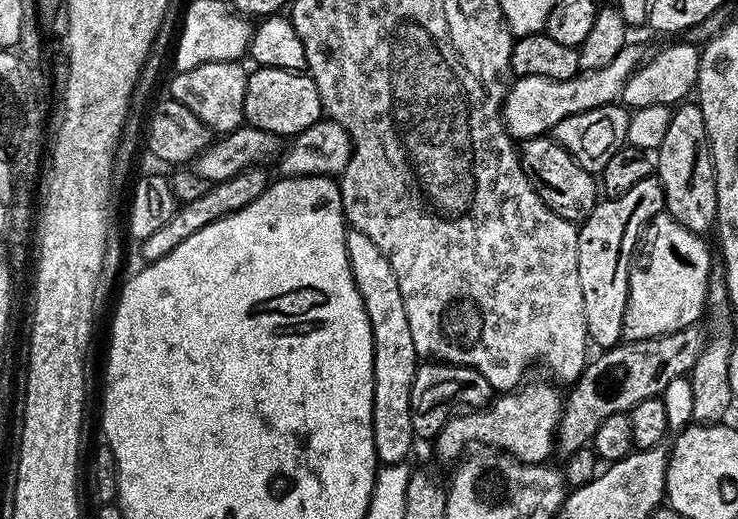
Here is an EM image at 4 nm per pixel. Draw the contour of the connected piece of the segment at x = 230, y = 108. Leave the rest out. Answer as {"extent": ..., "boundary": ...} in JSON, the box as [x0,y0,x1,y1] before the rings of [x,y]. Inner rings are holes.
{"extent":[167,60,248,134],"boundary":[[[235,60],[206,62],[185,72],[176,72],[168,84],[167,95],[177,100],[186,110],[193,112],[209,130],[216,134],[227,134],[245,123],[244,103],[248,72],[243,63]]]}

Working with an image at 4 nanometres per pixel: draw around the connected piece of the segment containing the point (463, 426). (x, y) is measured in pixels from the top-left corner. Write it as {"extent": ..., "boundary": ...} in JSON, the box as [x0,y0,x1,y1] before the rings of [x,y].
{"extent":[435,380,565,464],"boundary":[[[544,380],[528,383],[497,395],[486,408],[450,417],[435,438],[437,454],[444,460],[456,462],[473,446],[487,446],[515,456],[526,464],[545,463],[549,459],[548,451],[557,443],[557,428],[565,401],[556,393],[555,383],[547,384]]]}

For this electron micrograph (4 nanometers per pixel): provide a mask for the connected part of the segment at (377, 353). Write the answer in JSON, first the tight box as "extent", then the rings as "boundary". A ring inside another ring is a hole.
{"extent":[346,230,418,465],"boundary":[[[355,230],[348,232],[346,238],[346,254],[350,258],[350,270],[354,274],[354,286],[362,298],[362,306],[366,306],[366,318],[370,318],[370,330],[374,342],[374,450],[376,459],[381,465],[402,464],[409,458],[414,437],[410,422],[410,386],[414,382],[414,374],[418,357],[414,350],[414,338],[410,335],[410,321],[406,319],[406,306],[402,303],[402,294],[398,290],[398,278],[394,278],[394,270],[390,262],[386,262],[386,254],[366,238],[366,234]]]}

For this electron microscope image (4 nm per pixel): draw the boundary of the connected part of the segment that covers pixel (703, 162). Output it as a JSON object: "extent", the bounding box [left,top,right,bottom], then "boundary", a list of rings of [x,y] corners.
{"extent":[654,102,716,233],"boundary":[[[684,102],[673,111],[670,126],[666,126],[666,138],[662,138],[654,152],[654,172],[664,187],[668,215],[691,232],[707,233],[707,228],[709,231],[716,223],[716,183],[699,103]]]}

